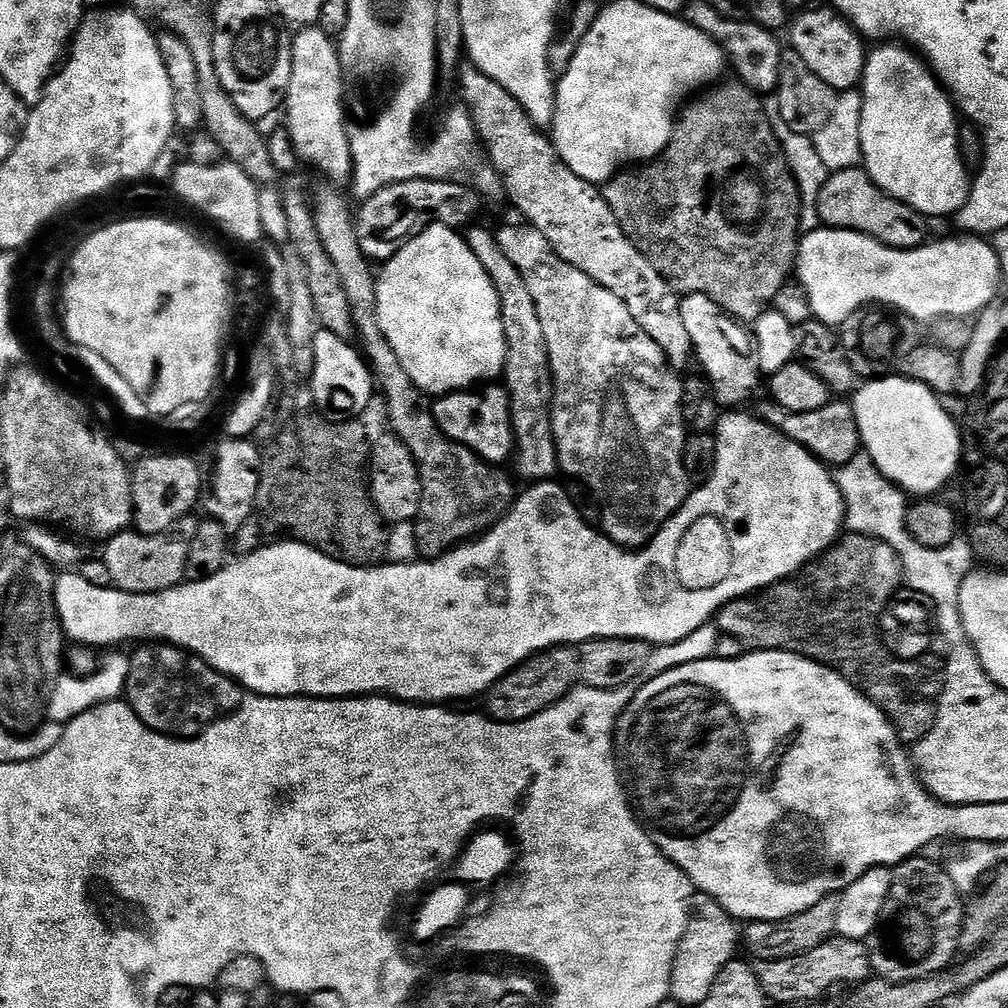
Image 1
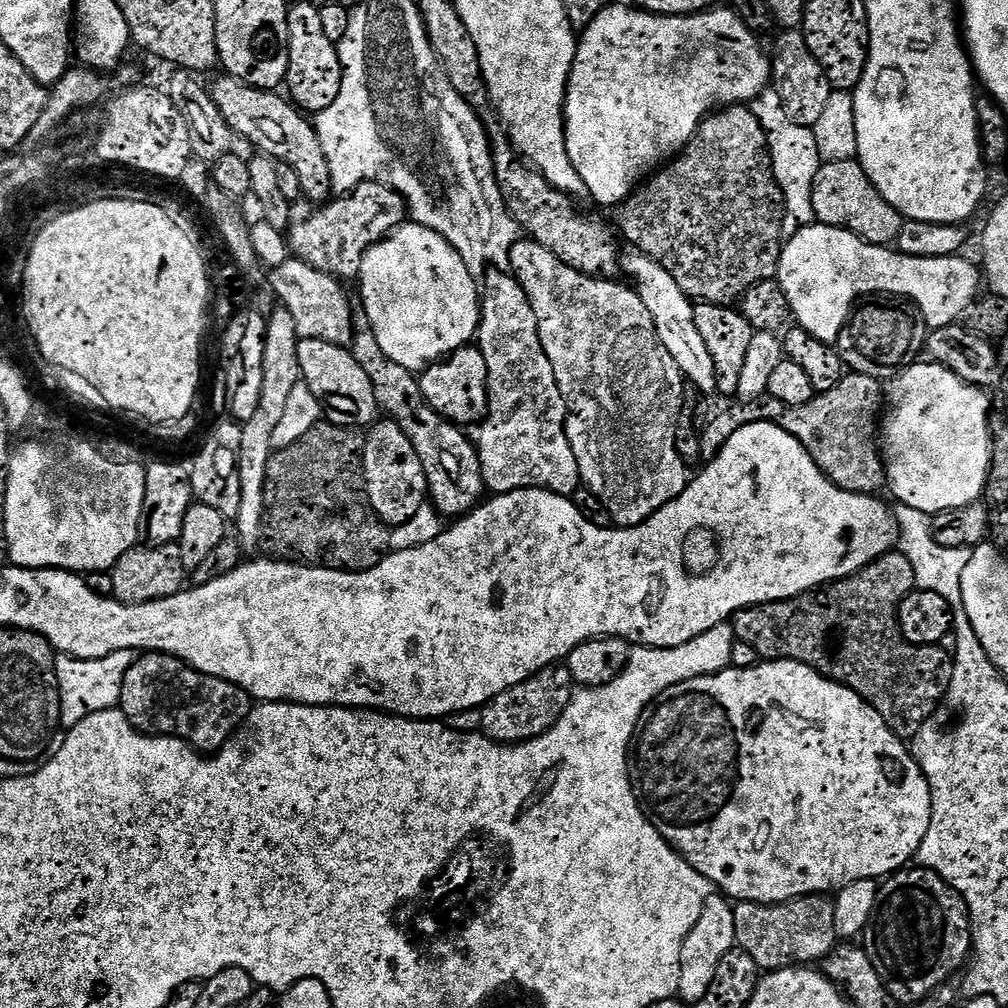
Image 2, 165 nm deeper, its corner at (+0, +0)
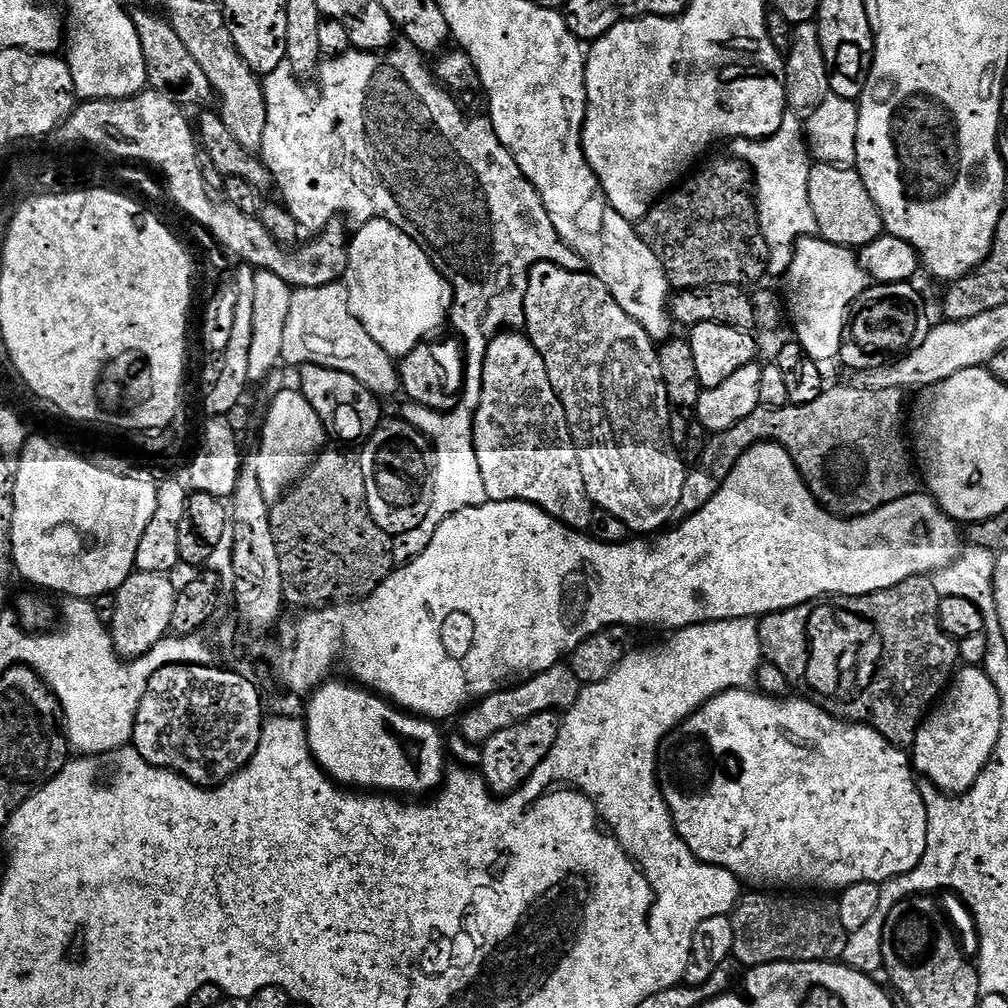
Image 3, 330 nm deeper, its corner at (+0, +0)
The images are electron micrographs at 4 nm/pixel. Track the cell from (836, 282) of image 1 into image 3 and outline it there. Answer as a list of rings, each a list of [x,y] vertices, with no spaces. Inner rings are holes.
[[[806,236],[796,241],[796,249],[782,283],[784,283],[783,295],[786,297],[787,311],[789,308],[793,318],[796,319],[795,343],[802,345],[809,358],[821,366],[827,365],[827,360],[835,361],[840,354],[840,343],[848,314],[858,297],[870,286],[868,271],[860,264],[859,255],[853,249],[831,244],[816,236]]]

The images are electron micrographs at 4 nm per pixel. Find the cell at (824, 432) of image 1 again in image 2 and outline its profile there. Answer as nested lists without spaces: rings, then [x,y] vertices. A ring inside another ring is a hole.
[[[852,372],[845,374],[830,390],[806,402],[806,406],[786,406],[767,394],[733,405],[733,408],[718,413],[705,428],[703,425],[699,433],[701,461],[713,460],[722,446],[726,446],[726,442],[730,442],[730,438],[742,430],[742,426],[750,426],[761,420],[777,424],[786,430],[786,434],[798,438],[826,479],[842,490],[876,494],[880,487],[885,487],[886,469],[882,444],[878,439],[878,425],[882,420],[881,381]]]

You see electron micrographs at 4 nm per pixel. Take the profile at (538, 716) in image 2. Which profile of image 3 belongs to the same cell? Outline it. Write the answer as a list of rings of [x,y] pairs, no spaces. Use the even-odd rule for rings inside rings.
[[[555,711],[539,712],[514,726],[506,726],[506,730],[498,730],[479,749],[479,771],[488,784],[488,791],[497,798],[517,792],[522,785],[538,770],[538,766],[550,754],[554,742],[558,742],[558,734],[562,720]]]

